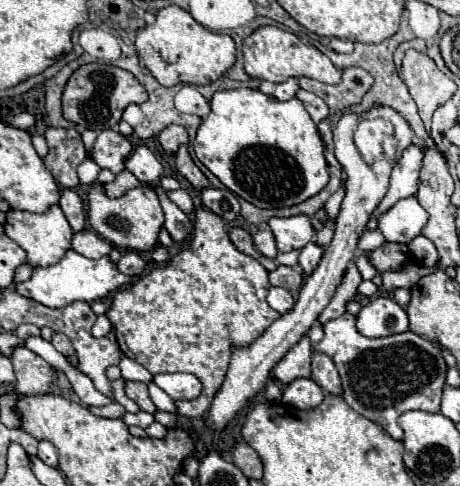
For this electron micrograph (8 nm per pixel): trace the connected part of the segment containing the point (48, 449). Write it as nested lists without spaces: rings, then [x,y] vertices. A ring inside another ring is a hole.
[[[42,441],[42,443],[38,445],[38,453],[36,453],[36,457],[42,459],[48,467],[58,469],[58,451],[56,451],[56,447],[54,447],[50,441]]]

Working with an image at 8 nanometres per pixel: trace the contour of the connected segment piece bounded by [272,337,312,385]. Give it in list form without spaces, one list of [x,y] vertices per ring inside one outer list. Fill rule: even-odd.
[[[302,337],[300,343],[296,343],[282,361],[274,367],[274,377],[288,385],[292,379],[298,377],[310,377],[310,357],[312,357],[312,345],[308,337]]]

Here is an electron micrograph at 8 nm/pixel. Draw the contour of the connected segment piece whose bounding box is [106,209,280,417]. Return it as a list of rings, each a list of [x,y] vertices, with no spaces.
[[[198,209],[194,217],[194,237],[190,239],[190,245],[174,255],[166,265],[152,269],[148,275],[126,287],[120,287],[110,301],[106,317],[110,317],[110,323],[114,325],[114,333],[122,353],[138,361],[152,375],[182,371],[200,379],[200,397],[192,399],[190,409],[178,413],[186,417],[202,417],[226,377],[230,349],[234,345],[250,345],[272,325],[272,321],[280,317],[280,313],[266,303],[270,287],[272,285],[268,281],[268,271],[256,259],[240,253],[234,247],[224,221],[208,209]]]

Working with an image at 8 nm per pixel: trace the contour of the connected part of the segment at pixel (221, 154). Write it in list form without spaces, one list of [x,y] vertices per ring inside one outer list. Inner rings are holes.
[[[234,89],[216,91],[210,105],[210,115],[198,127],[194,153],[200,163],[206,165],[238,197],[262,209],[278,209],[302,203],[326,187],[328,163],[324,159],[324,145],[320,143],[316,123],[296,97],[290,101],[278,101],[258,89]]]

